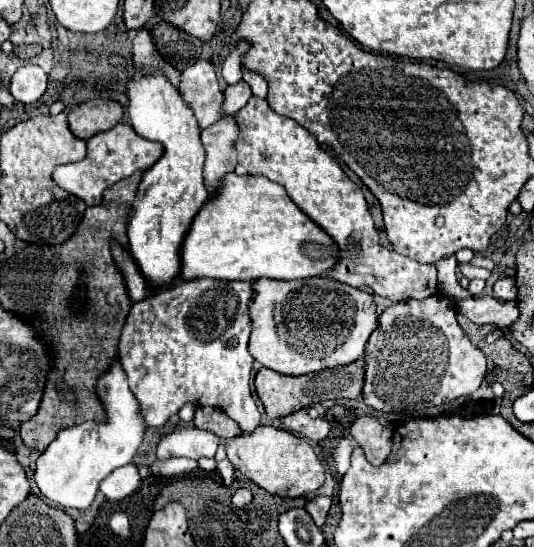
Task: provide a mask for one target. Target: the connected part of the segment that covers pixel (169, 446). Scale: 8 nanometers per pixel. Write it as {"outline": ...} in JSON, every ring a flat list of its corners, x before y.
{"outline":[[176,426,168,436,164,436,156,448,156,458,158,460,168,460,168,458,214,458,216,448,218,448,220,438,208,430,200,428,180,428]]}

